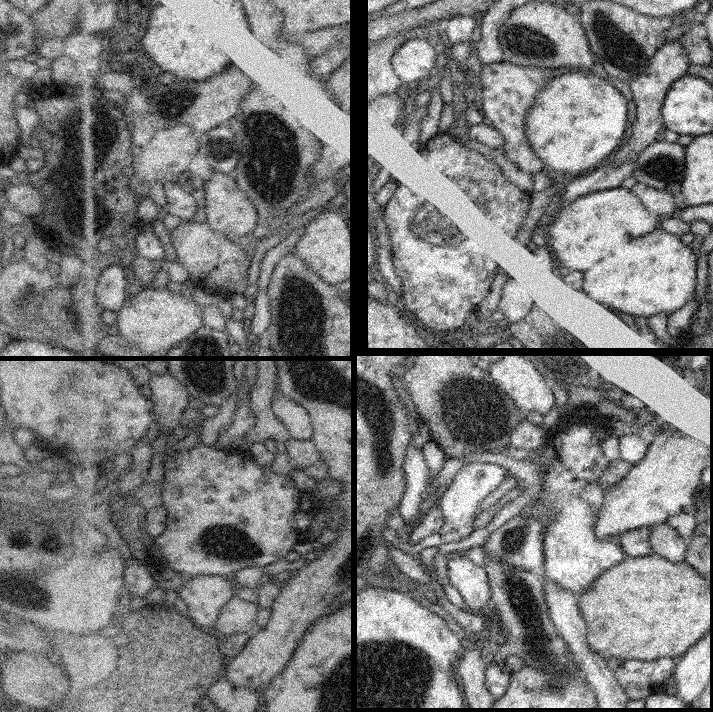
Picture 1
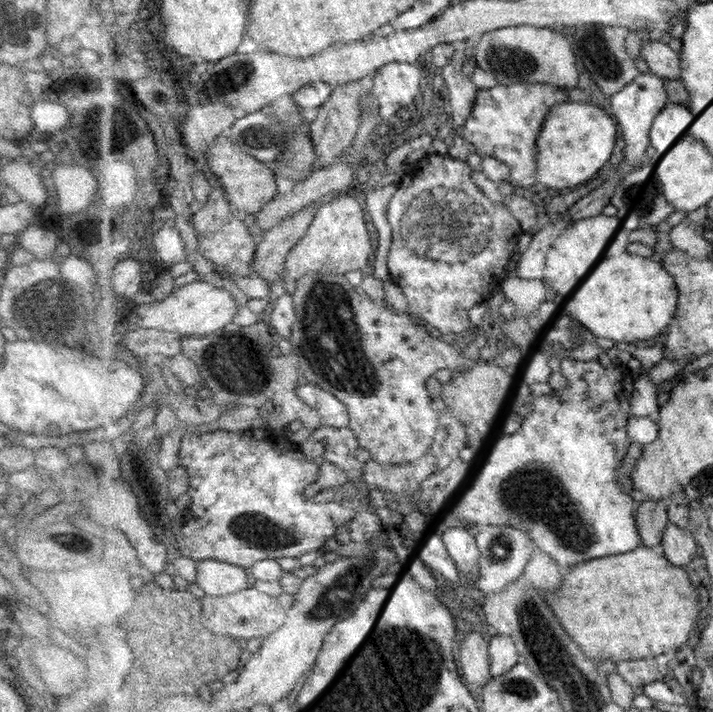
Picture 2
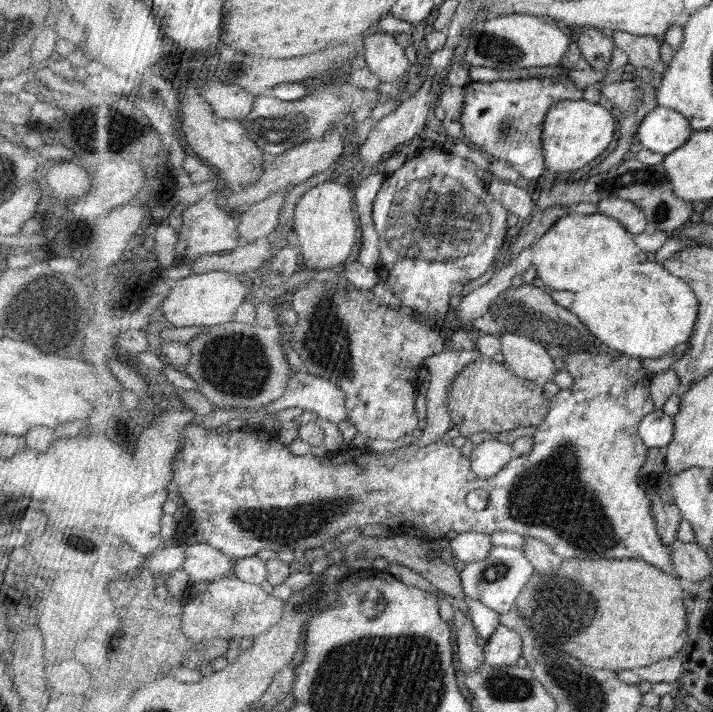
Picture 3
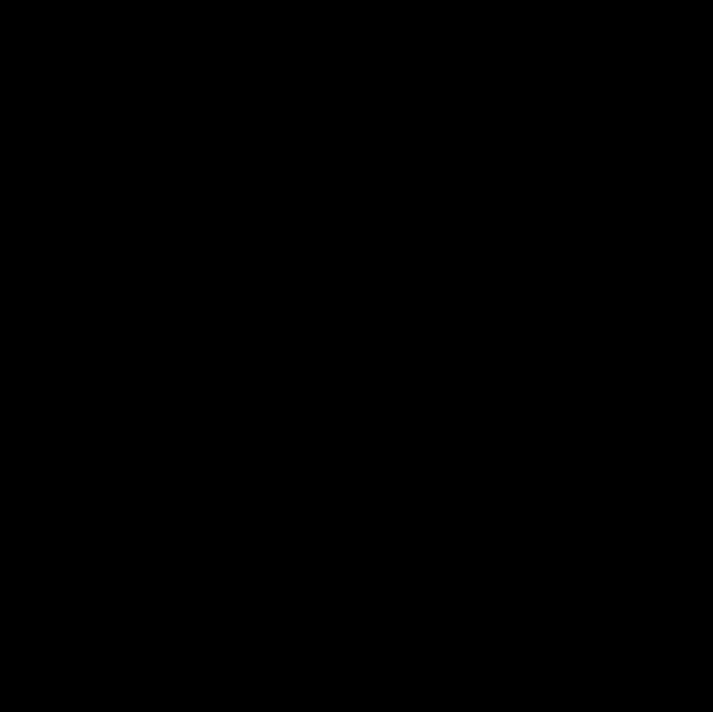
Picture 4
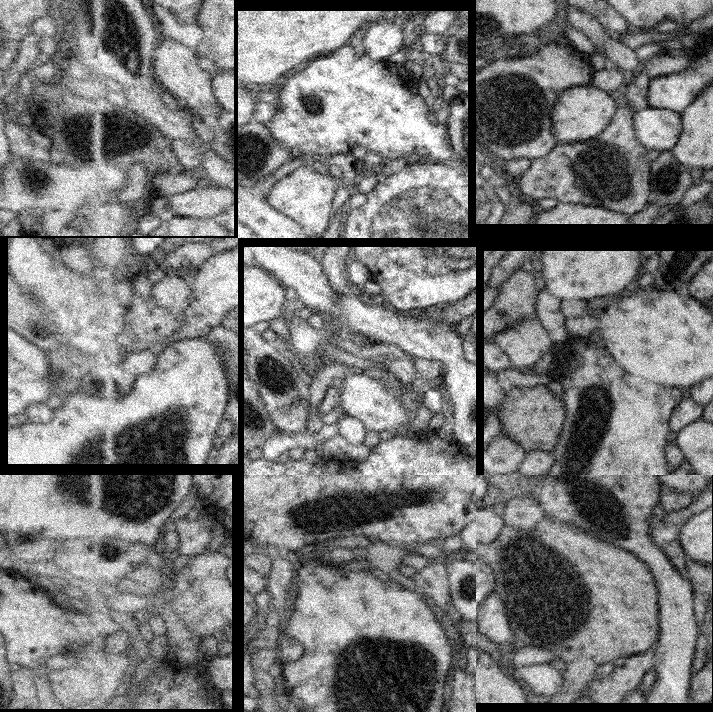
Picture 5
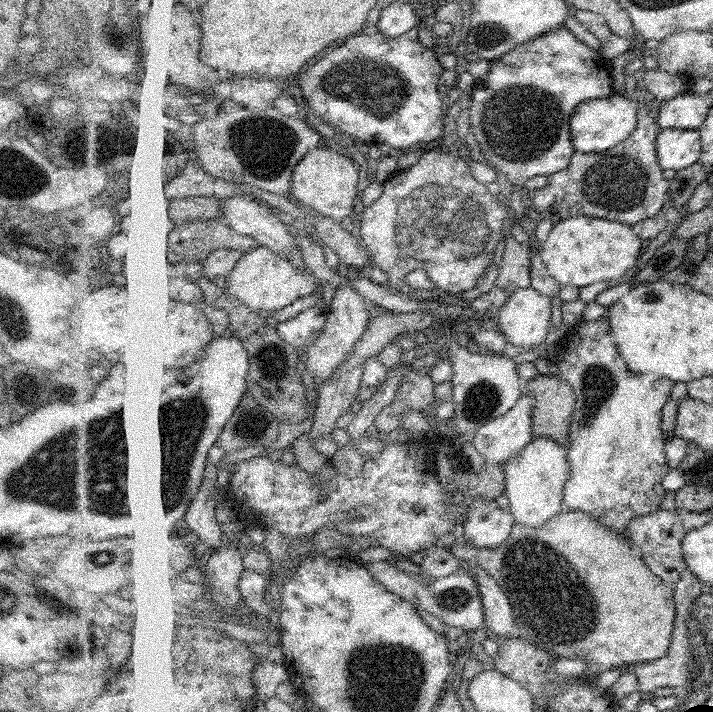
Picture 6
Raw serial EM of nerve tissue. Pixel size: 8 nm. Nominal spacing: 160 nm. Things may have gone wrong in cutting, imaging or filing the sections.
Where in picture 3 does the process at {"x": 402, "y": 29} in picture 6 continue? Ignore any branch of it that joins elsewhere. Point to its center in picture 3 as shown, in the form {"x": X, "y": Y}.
{"x": 386, "y": 58}

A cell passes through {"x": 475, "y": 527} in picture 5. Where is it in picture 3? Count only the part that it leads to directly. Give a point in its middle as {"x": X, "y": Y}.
{"x": 469, "y": 548}

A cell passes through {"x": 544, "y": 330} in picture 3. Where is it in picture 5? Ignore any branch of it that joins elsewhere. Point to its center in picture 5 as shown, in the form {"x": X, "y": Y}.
{"x": 517, "y": 300}

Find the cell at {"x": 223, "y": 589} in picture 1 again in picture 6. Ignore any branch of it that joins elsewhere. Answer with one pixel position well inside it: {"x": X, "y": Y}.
{"x": 201, "y": 519}

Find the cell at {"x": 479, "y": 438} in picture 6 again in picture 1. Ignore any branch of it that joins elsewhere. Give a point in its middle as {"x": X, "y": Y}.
{"x": 475, "y": 482}

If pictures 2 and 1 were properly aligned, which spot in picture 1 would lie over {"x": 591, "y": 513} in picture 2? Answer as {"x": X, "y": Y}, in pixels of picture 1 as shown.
{"x": 590, "y": 526}

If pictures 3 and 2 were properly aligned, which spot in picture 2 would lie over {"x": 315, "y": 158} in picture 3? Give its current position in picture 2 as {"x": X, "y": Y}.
{"x": 322, "y": 163}

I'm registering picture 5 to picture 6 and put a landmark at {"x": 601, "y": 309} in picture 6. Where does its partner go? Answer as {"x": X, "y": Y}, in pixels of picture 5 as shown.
{"x": 603, "y": 322}

